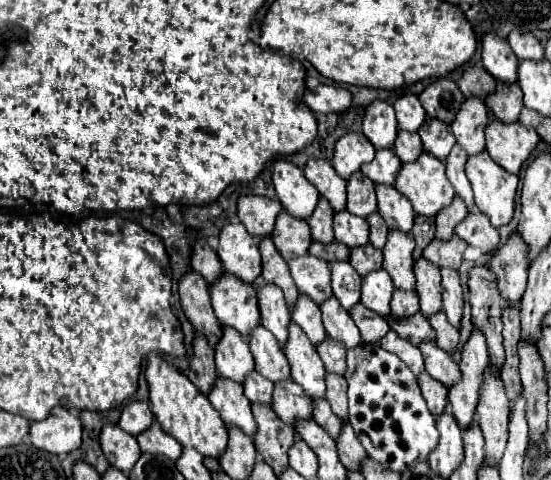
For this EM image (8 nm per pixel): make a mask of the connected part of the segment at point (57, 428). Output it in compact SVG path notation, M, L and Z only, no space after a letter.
M55 406L45 420L31 424L29 438L35 448L67 454L81 446L81 422L67 408Z

